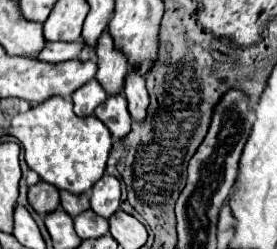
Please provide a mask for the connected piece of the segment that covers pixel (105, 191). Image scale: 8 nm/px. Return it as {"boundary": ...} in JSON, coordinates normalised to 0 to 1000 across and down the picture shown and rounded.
{"boundary":[[[372,703],[329,759],[329,839],[394,880],[437,815],[437,735],[408,703]]]}

